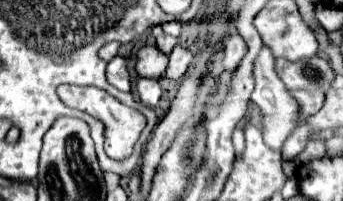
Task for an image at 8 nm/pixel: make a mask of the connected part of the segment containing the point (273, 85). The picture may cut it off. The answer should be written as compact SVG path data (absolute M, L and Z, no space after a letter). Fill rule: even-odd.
M262 47L258 57L254 59L254 81L256 81L256 87L254 87L254 93L252 93L252 101L256 105L260 105L260 111L264 115L264 143L270 147L270 149L276 149L280 151L282 149L282 143L286 141L286 137L292 133L292 129L296 127L298 123L298 103L296 99L292 99L292 95L288 93L288 89L284 87L284 83L280 81L280 77L276 77L276 71L274 71L274 55L270 51L270 47Z

